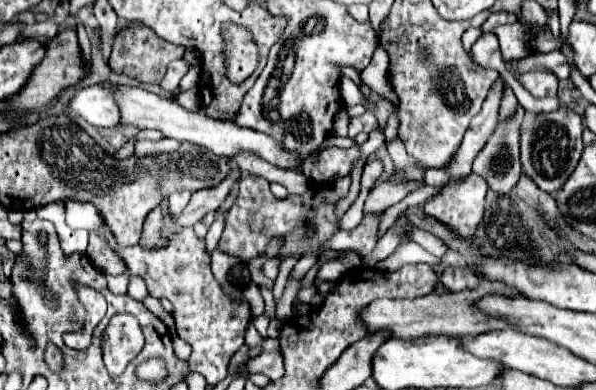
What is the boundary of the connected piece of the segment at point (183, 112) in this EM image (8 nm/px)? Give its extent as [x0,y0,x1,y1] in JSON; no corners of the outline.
[111,85,299,169]

